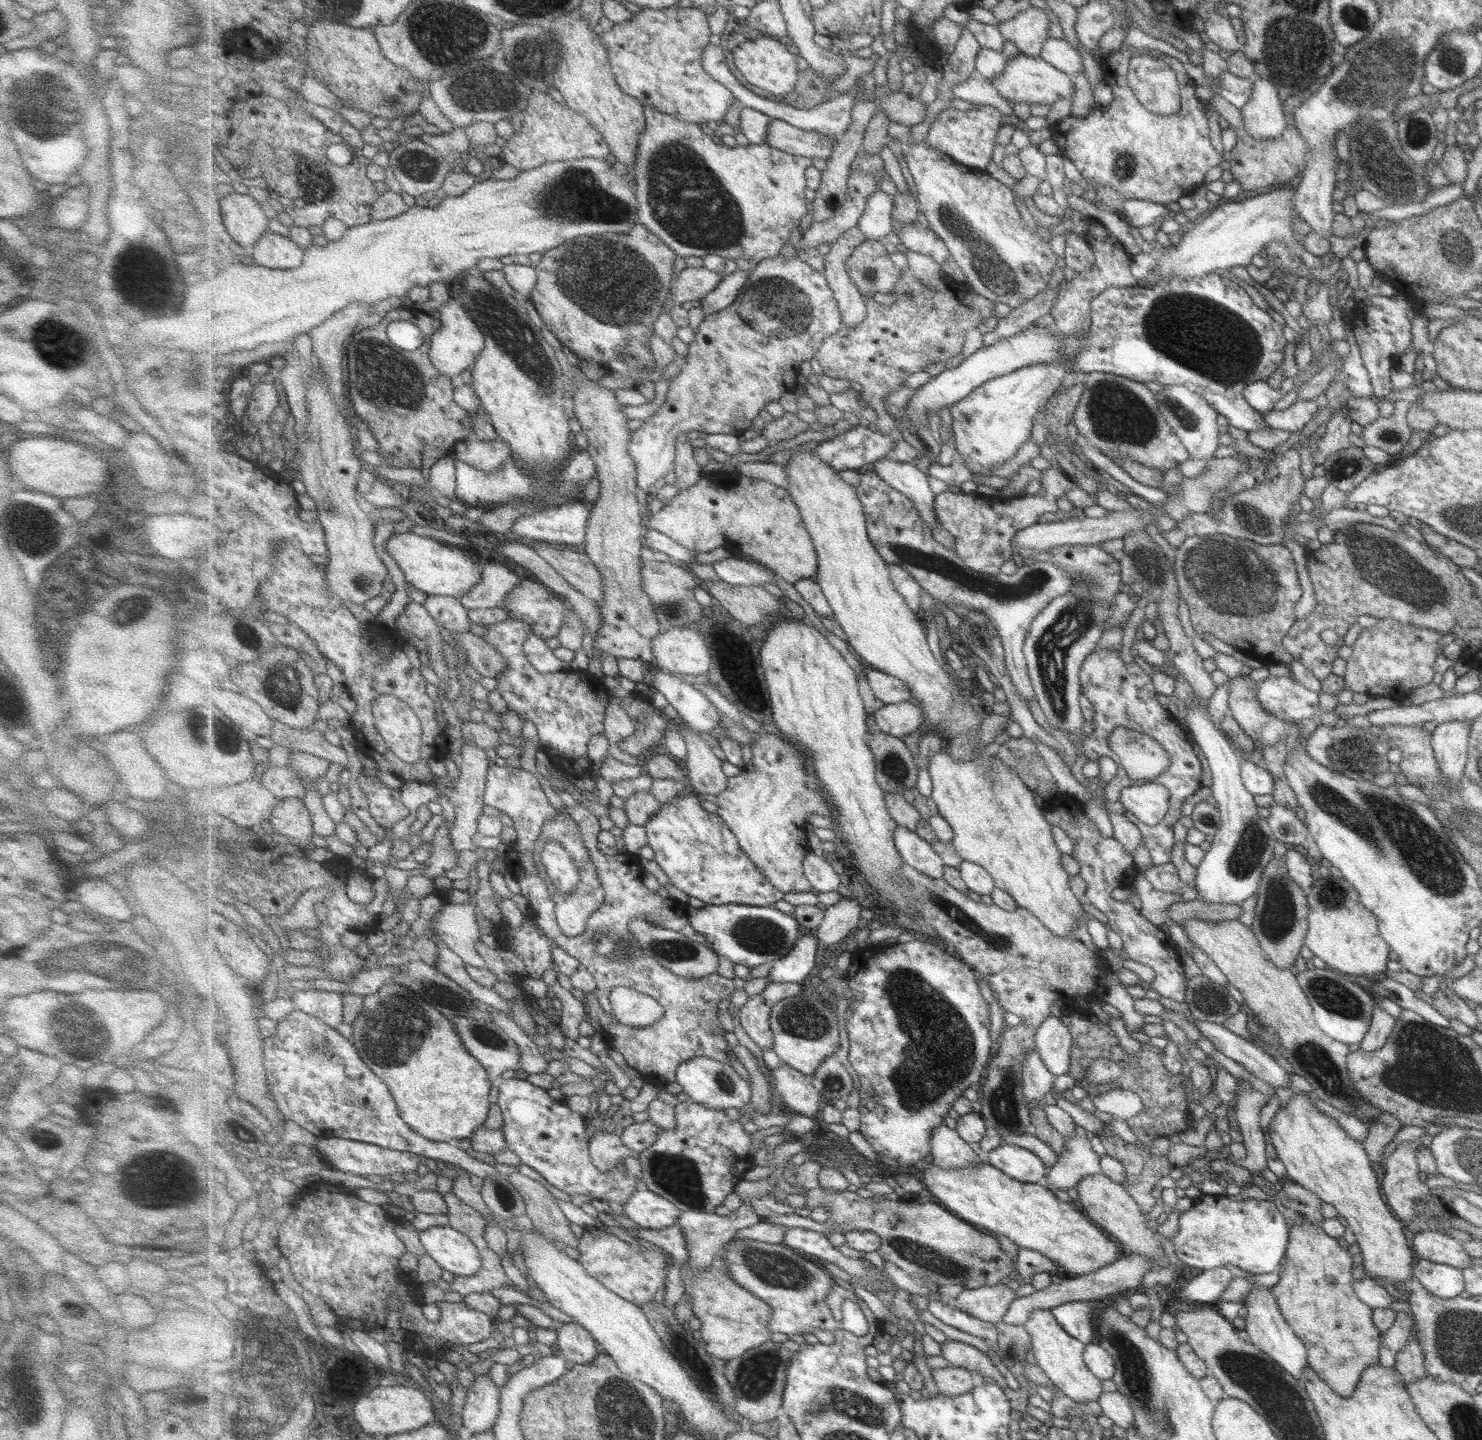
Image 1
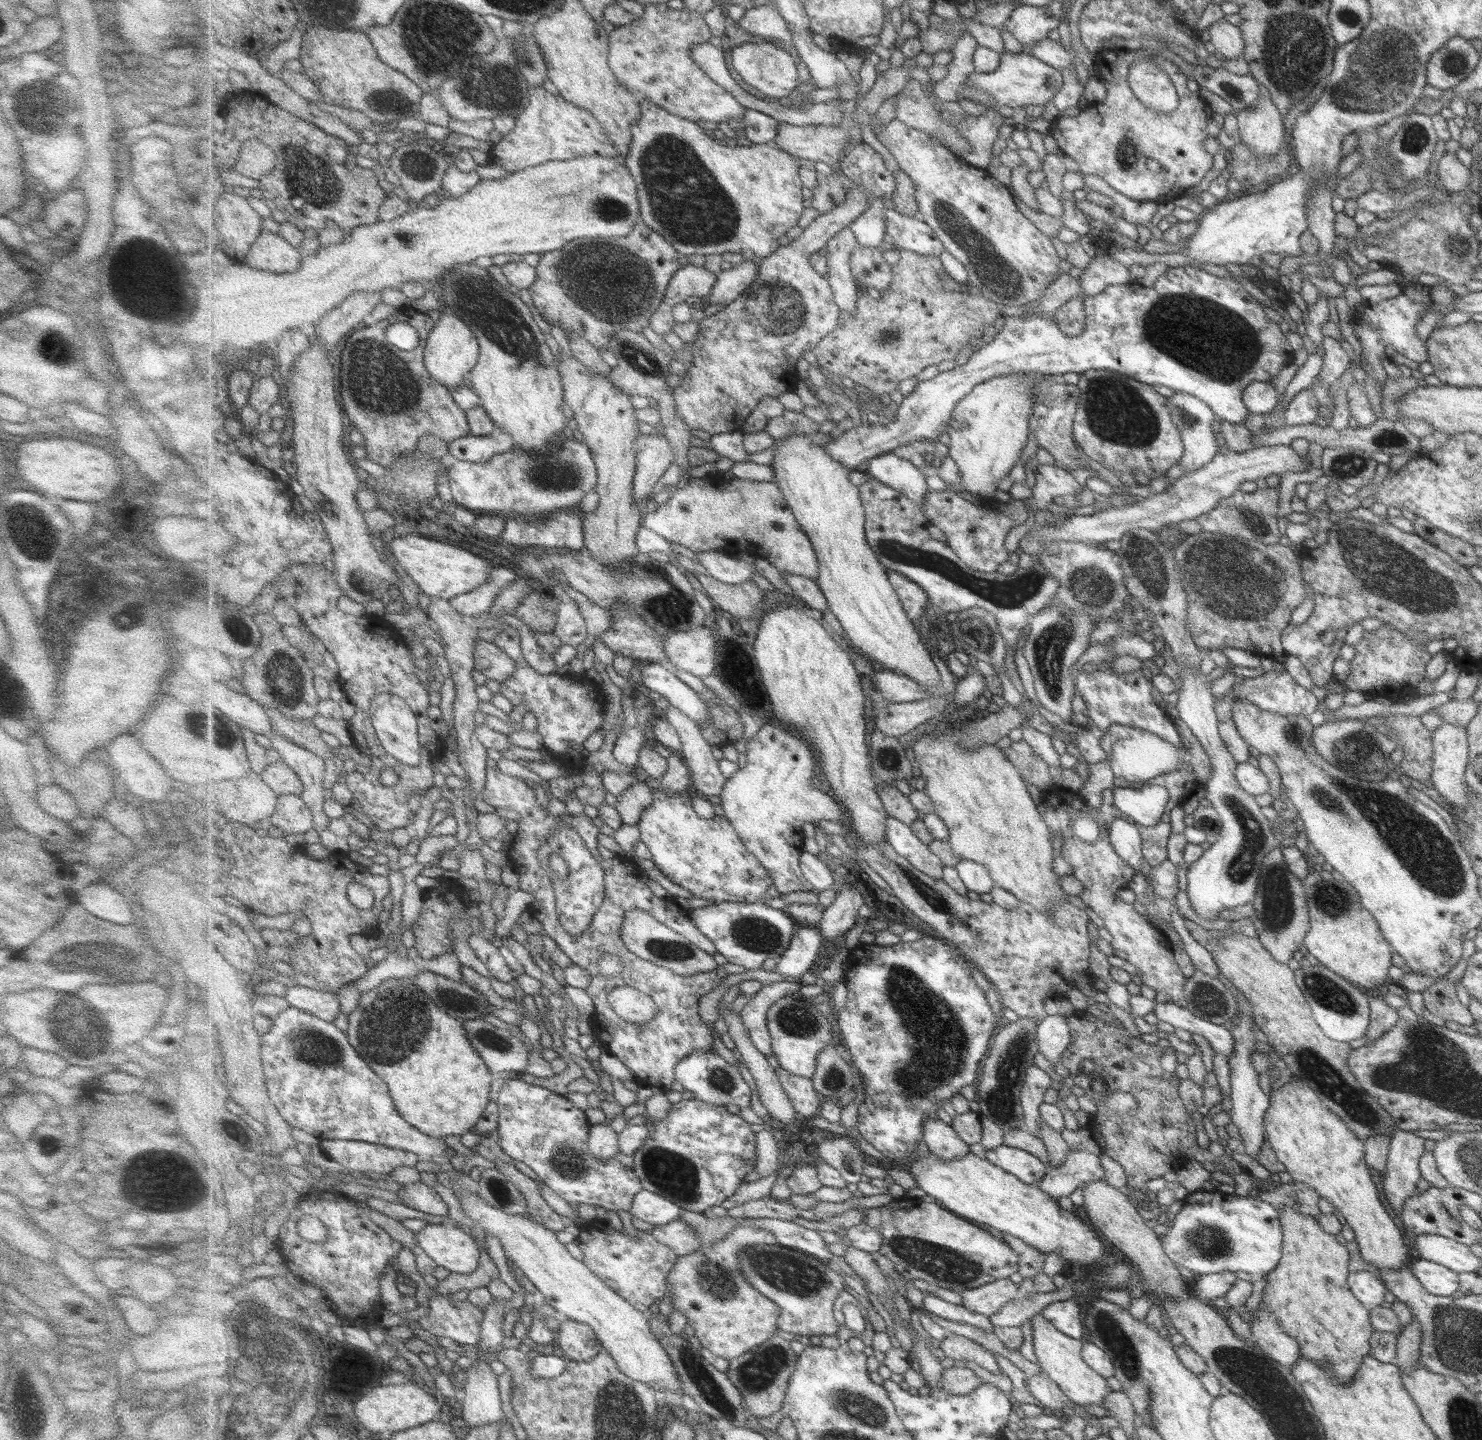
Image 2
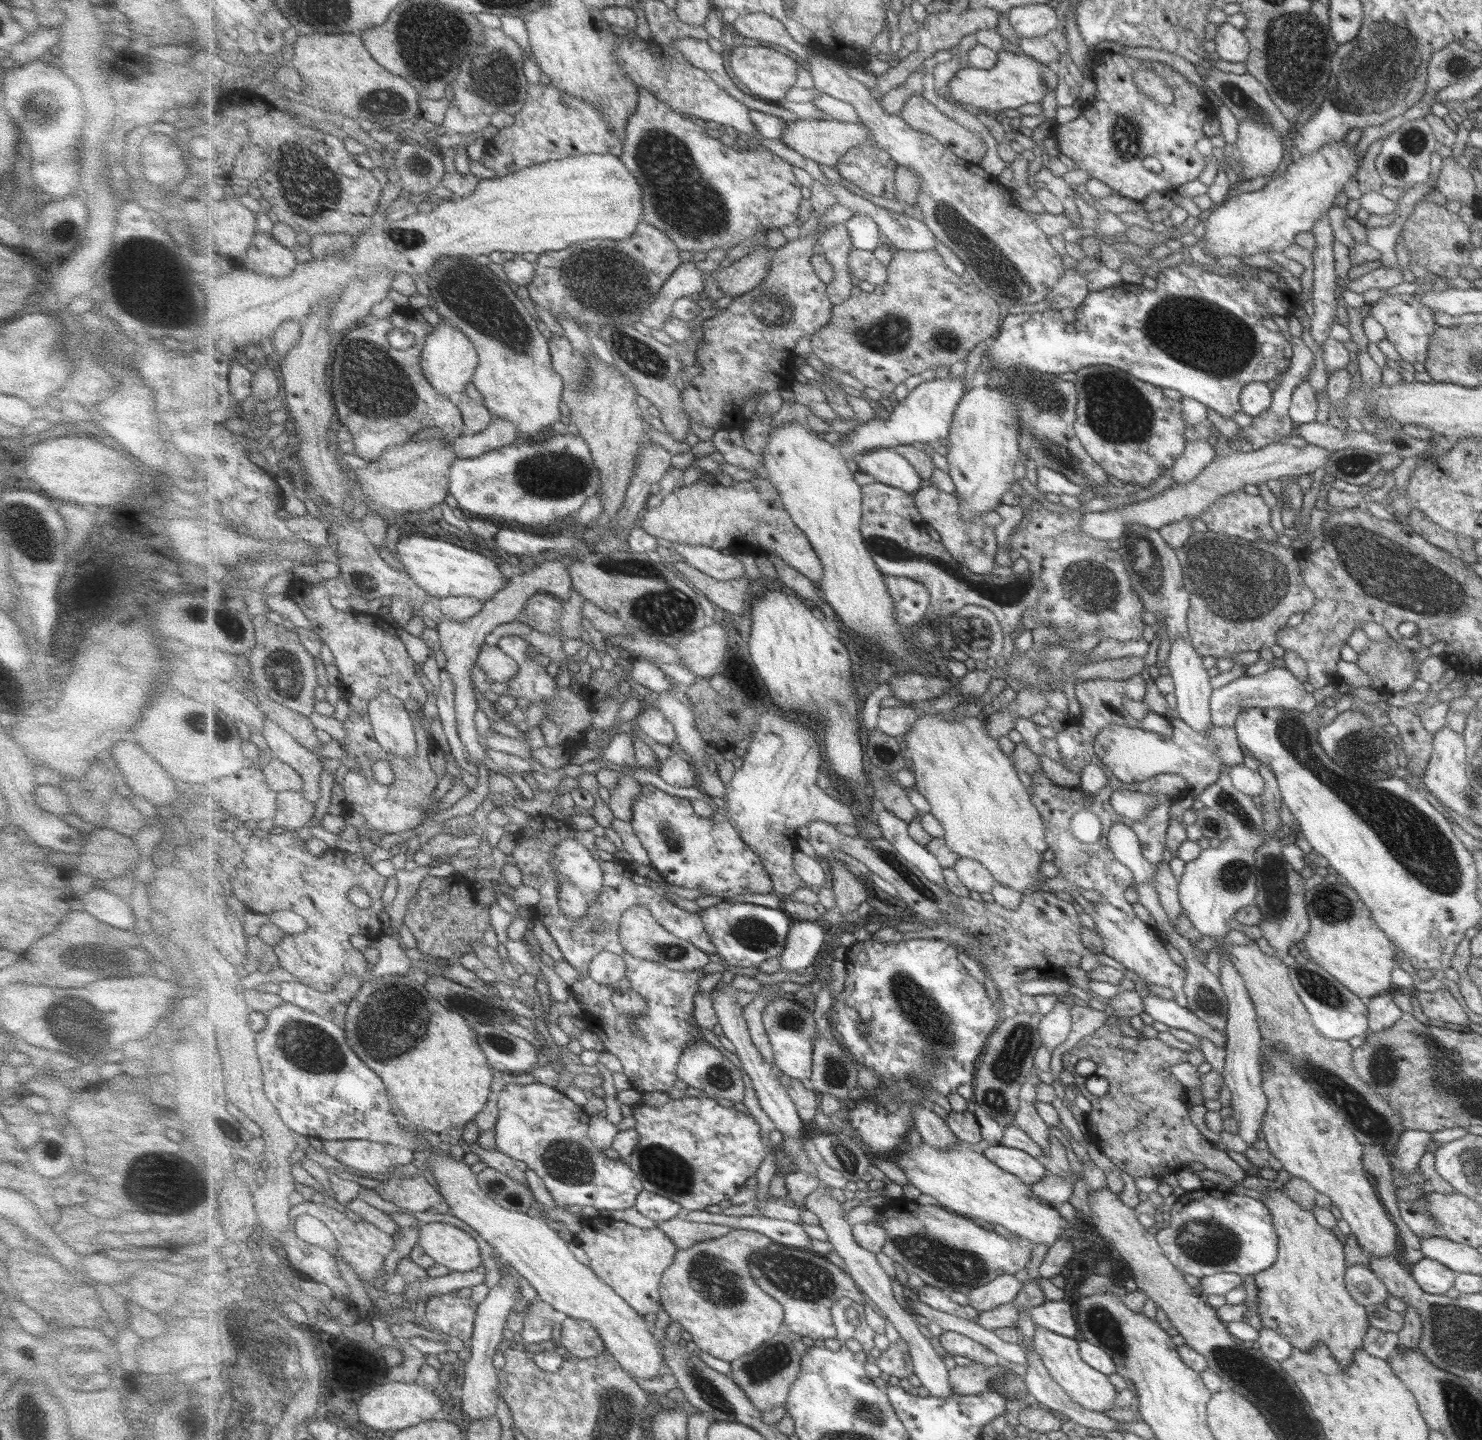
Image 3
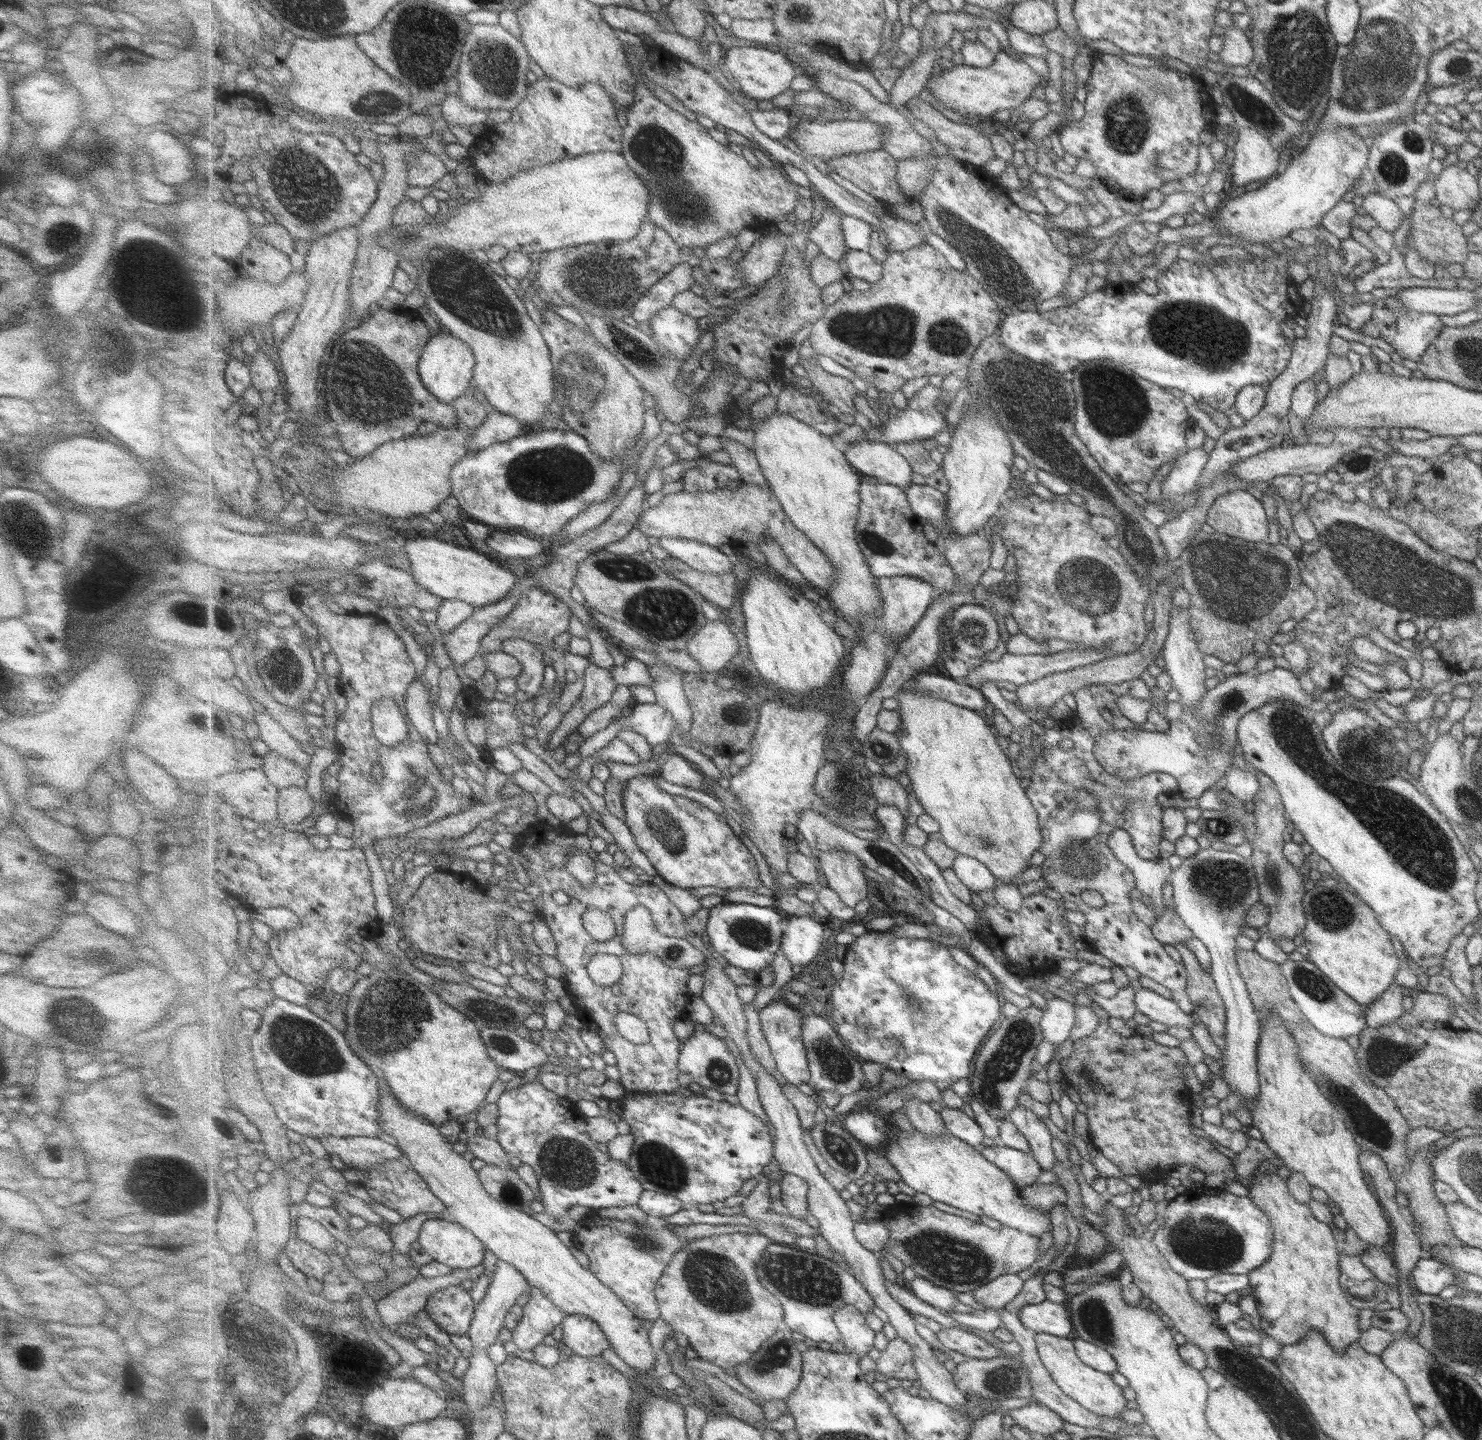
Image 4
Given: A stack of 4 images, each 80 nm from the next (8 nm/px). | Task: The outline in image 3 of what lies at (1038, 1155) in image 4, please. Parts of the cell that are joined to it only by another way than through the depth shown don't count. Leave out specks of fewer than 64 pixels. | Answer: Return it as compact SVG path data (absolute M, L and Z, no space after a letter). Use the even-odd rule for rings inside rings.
M1034 1071L1020 1090L1020 1107L1015 1120L1019 1128L1022 1128L1035 1142L1041 1145L1045 1158L1049 1150L1051 1135L1049 1134L1049 1125L1040 1117L1037 1108L1039 1101L1037 1087L1041 1083L1039 1074Z

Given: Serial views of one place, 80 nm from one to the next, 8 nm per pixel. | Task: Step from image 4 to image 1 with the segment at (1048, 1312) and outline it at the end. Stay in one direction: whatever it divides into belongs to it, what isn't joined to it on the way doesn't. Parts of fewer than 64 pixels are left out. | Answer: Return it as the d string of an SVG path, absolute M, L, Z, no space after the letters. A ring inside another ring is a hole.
M1084 1301L1069 1302L1051 1312L1071 1336L1078 1337L1086 1345L1097 1342L1096 1314L1091 1304Z

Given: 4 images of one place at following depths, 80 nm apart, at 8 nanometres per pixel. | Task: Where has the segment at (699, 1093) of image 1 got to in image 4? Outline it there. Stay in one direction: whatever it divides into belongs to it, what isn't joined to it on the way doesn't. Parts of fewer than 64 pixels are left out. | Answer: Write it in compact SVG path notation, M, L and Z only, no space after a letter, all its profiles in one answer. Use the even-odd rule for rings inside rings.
M710 1027L705 1032L697 1032L691 1035L682 1044L678 1069L683 1074L689 1074L692 1082L696 1082L705 1088L713 1088L720 1094L738 1094L740 1087L739 1065L729 1052L725 1042L711 1034Z

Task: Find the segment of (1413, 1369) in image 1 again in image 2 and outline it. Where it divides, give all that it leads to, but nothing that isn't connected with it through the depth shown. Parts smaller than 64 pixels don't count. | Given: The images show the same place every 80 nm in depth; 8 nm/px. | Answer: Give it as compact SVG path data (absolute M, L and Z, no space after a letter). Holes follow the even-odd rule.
M1412 1320L1396 1335L1395 1366L1401 1373L1409 1373L1419 1361L1420 1330Z

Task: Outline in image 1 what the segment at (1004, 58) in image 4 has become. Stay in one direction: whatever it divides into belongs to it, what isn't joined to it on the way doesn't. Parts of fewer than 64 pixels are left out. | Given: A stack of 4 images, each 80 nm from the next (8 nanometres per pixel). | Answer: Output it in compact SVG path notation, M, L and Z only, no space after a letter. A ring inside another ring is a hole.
M1019 53L1015 58L1007 60L1007 67L1003 71L1003 77L991 81L994 87L1011 104L1015 102L1026 102L1028 105L1044 104L1049 107L1063 98L1072 98L1076 88L1071 76L1058 70L1054 65L1048 64L1046 60L1039 57L1027 56Z

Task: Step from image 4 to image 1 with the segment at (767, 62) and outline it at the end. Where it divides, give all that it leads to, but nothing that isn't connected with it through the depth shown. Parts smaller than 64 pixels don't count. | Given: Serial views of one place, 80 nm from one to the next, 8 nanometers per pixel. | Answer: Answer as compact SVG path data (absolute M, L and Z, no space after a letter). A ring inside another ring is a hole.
M763 34L755 40L743 42L734 52L737 70L745 81L761 90L766 90L772 96L776 94L785 96L795 90L800 74L795 55L779 40Z

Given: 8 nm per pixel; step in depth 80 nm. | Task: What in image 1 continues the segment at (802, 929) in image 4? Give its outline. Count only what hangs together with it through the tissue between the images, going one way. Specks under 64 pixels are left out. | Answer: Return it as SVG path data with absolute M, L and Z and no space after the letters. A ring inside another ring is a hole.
M815 932L803 934L787 957L771 964L770 980L779 983L803 984L807 987L809 974L817 962L818 937Z

